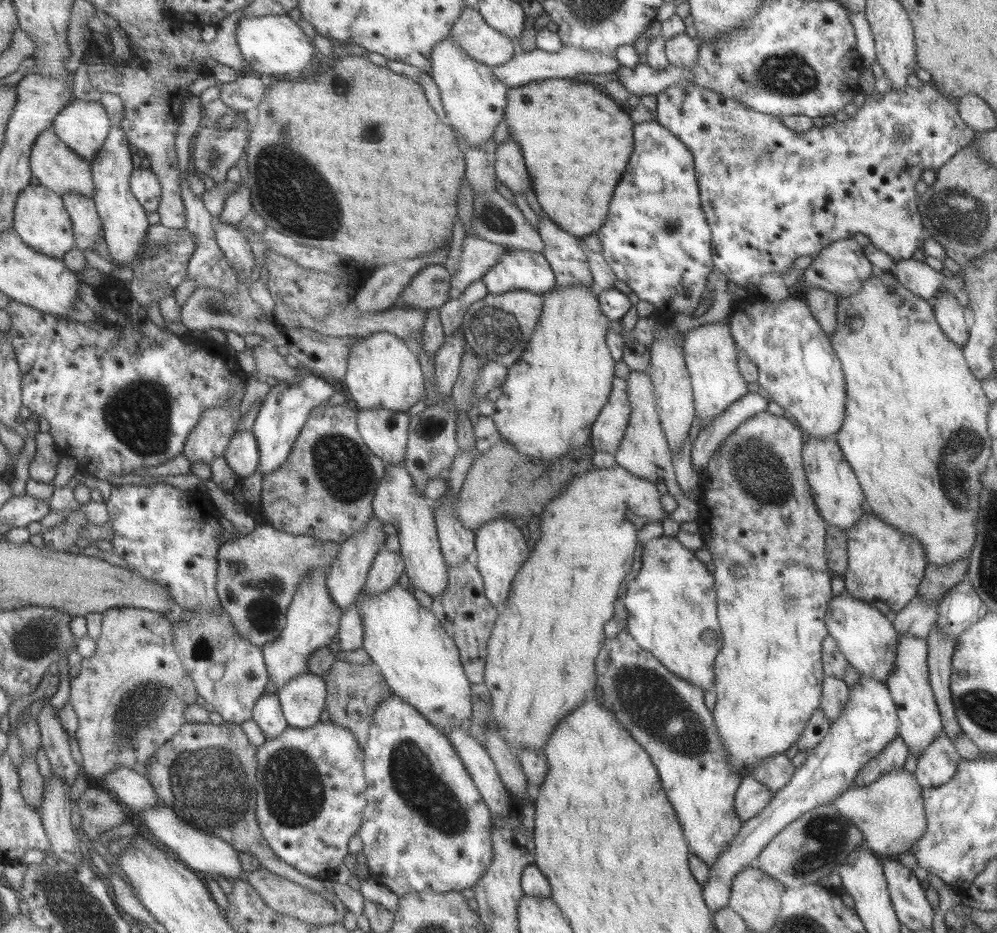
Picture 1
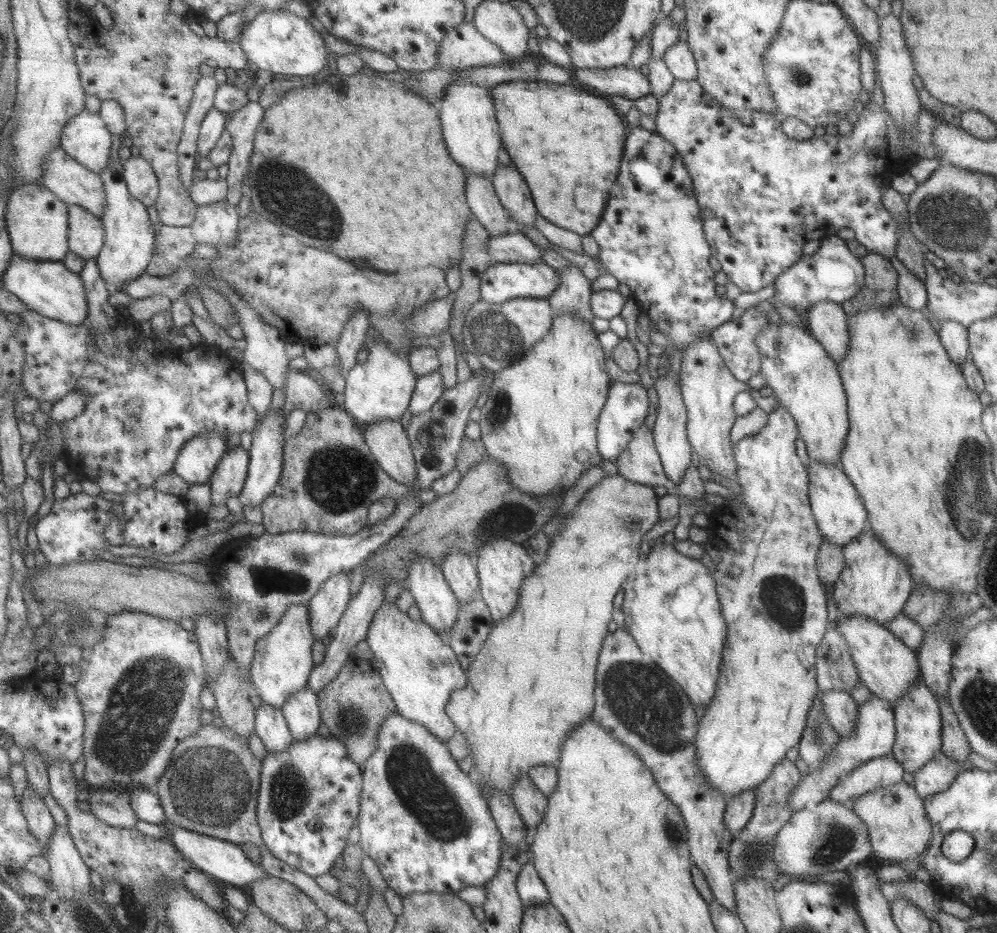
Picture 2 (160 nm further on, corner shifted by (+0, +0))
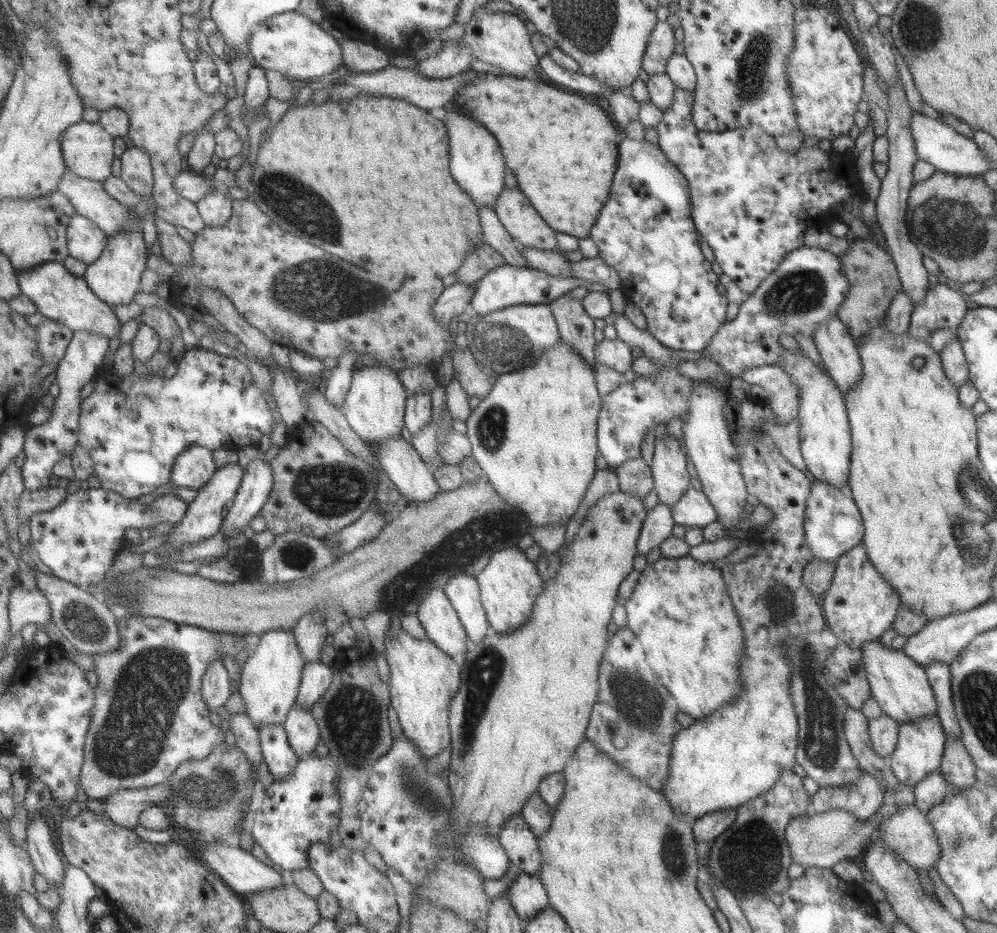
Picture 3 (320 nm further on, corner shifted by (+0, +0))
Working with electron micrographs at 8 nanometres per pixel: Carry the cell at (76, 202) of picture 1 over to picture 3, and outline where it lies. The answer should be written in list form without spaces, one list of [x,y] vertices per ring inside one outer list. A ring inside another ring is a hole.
[[[76,214],[68,228],[68,247],[70,254],[78,258],[86,265],[95,262],[105,243],[107,237],[88,218]]]

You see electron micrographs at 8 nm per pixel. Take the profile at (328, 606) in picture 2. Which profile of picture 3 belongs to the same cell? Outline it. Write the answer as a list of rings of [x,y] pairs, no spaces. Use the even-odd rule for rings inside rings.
[[[318,612],[305,614],[291,629],[292,637],[305,663],[319,660],[323,650],[327,629],[322,624],[322,616]]]

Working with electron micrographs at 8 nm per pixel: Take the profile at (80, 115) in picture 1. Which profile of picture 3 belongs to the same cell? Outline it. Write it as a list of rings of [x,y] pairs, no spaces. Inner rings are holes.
[[[81,120],[70,126],[63,135],[62,147],[68,168],[77,176],[95,182],[109,177],[114,144],[98,122]]]

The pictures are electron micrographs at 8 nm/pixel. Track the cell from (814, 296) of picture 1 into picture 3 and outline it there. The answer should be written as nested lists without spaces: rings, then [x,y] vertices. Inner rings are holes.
[[[837,316],[818,324],[812,336],[826,374],[831,377],[841,396],[845,396],[862,377],[855,339]]]

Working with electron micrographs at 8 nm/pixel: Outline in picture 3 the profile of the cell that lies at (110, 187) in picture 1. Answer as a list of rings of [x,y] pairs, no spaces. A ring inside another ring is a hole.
[[[137,207],[128,208],[128,213],[130,214],[128,226],[123,228],[121,233],[107,238],[99,258],[95,262],[87,264],[82,276],[87,286],[94,291],[94,294],[112,309],[132,302],[133,296],[140,290],[142,272],[146,269],[148,255],[143,242],[143,228],[140,227],[141,221],[136,217],[138,209]]]

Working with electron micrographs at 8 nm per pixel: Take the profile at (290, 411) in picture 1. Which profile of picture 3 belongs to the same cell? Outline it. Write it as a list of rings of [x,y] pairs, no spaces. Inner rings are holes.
[[[263,454],[251,460],[244,470],[239,488],[237,488],[231,508],[223,516],[220,533],[232,536],[247,526],[258,515],[273,488],[271,467],[263,462]]]

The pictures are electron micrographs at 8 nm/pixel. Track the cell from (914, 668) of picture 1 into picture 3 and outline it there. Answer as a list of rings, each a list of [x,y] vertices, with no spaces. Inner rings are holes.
[[[936,715],[922,720],[898,723],[898,739],[893,752],[887,756],[887,765],[898,780],[912,789],[928,774],[938,770],[944,751],[946,736]]]

